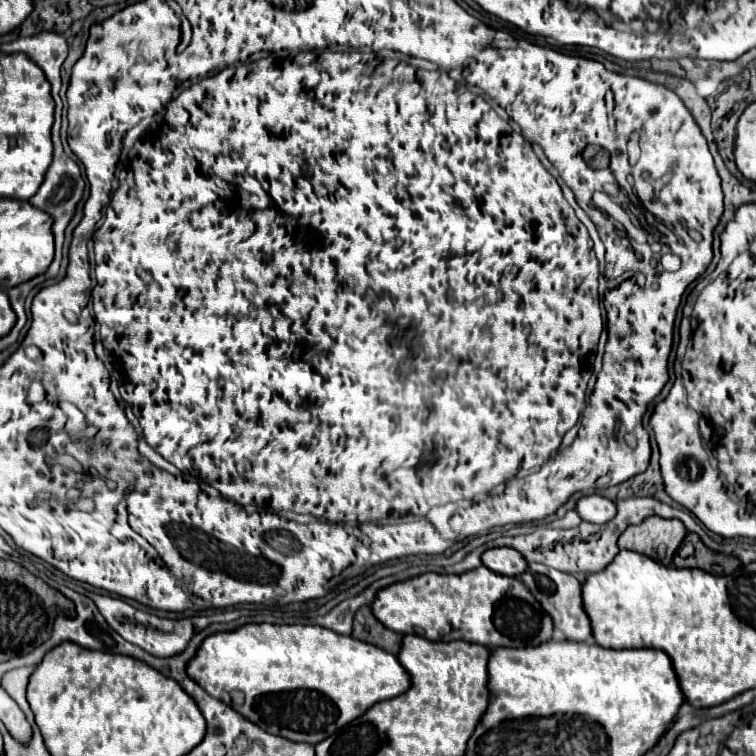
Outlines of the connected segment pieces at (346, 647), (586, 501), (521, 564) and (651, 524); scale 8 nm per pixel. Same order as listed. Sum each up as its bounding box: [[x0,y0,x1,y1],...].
[[186,624,410,744],[576,494,616,524],[482,548,528,576],[618,516,686,564]]

